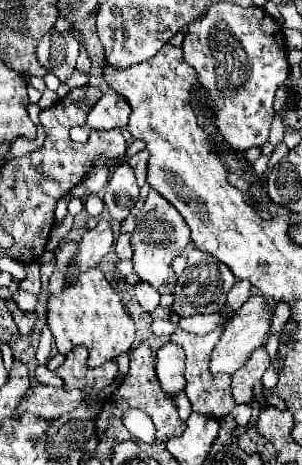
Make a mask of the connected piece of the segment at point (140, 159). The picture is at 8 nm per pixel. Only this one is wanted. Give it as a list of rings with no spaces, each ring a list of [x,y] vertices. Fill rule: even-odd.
[[[139,151],[135,155],[131,155],[127,159],[127,163],[133,167],[135,177],[137,177],[137,185],[143,187],[145,179],[147,179],[147,159],[149,159],[149,151]]]

